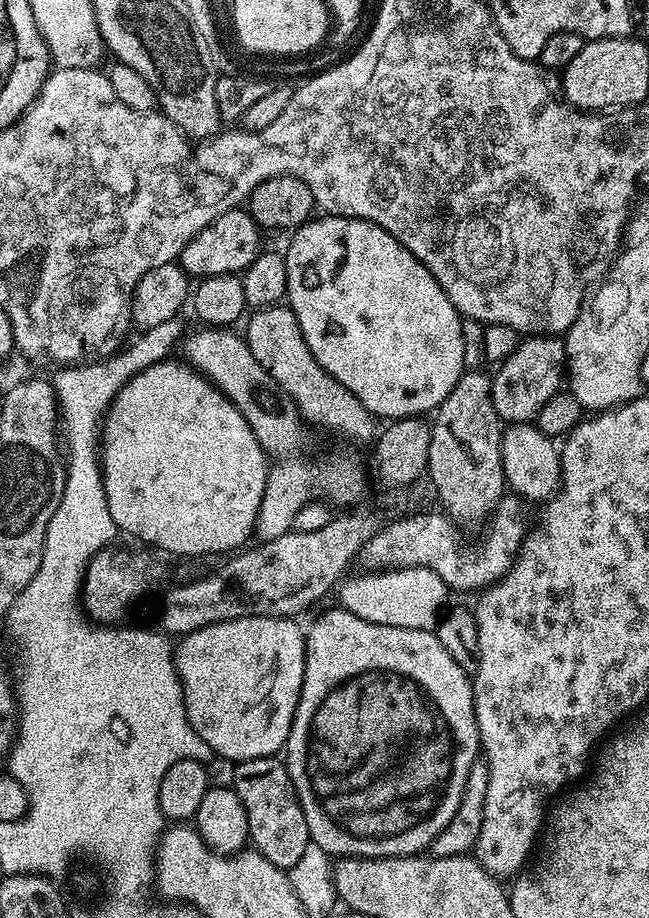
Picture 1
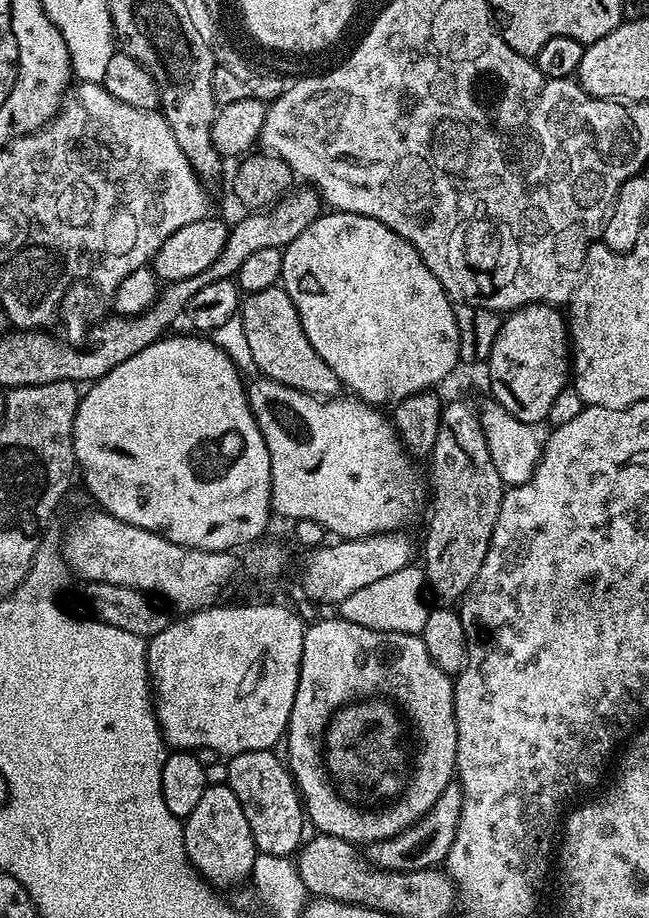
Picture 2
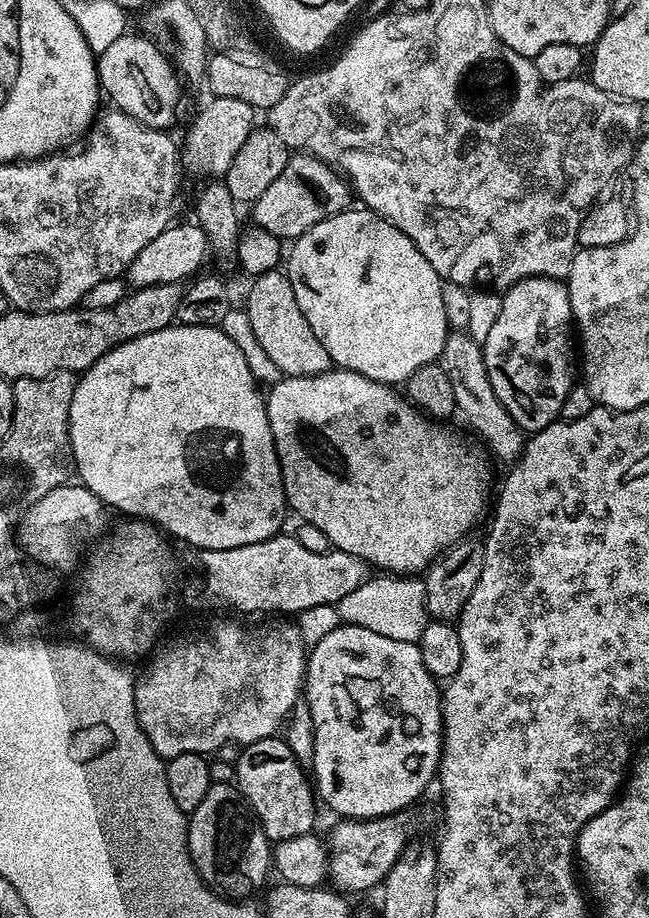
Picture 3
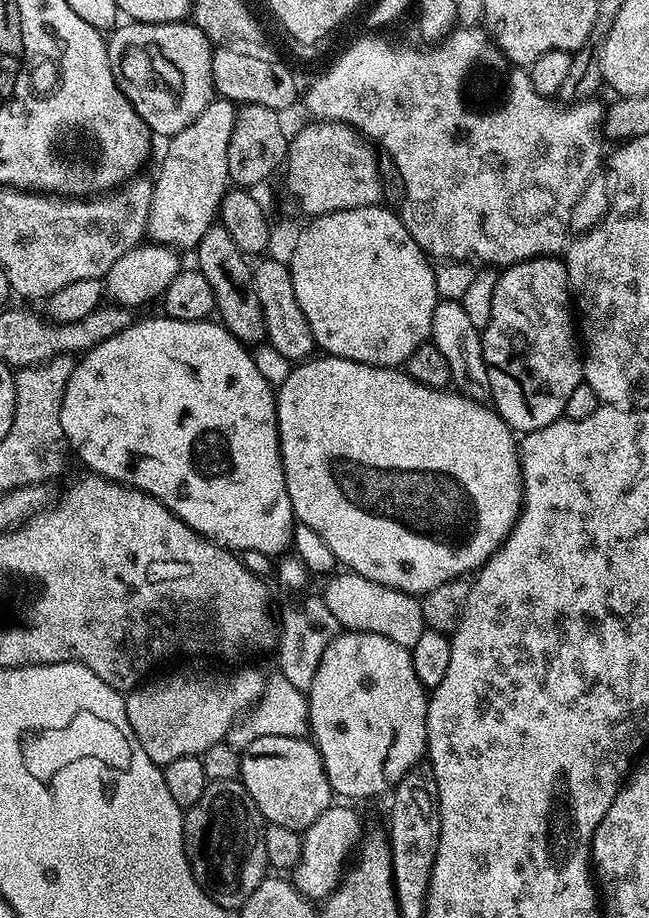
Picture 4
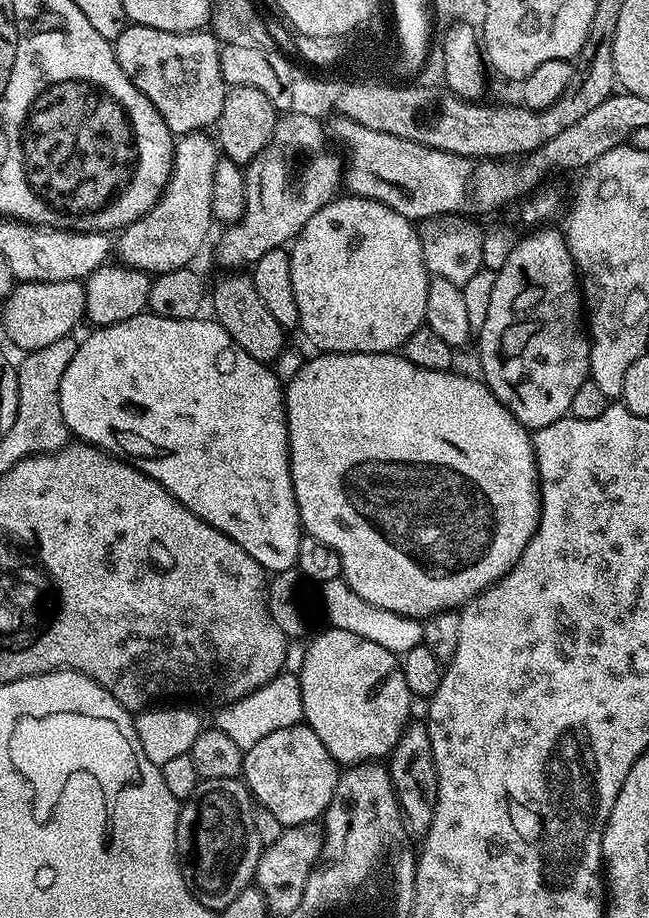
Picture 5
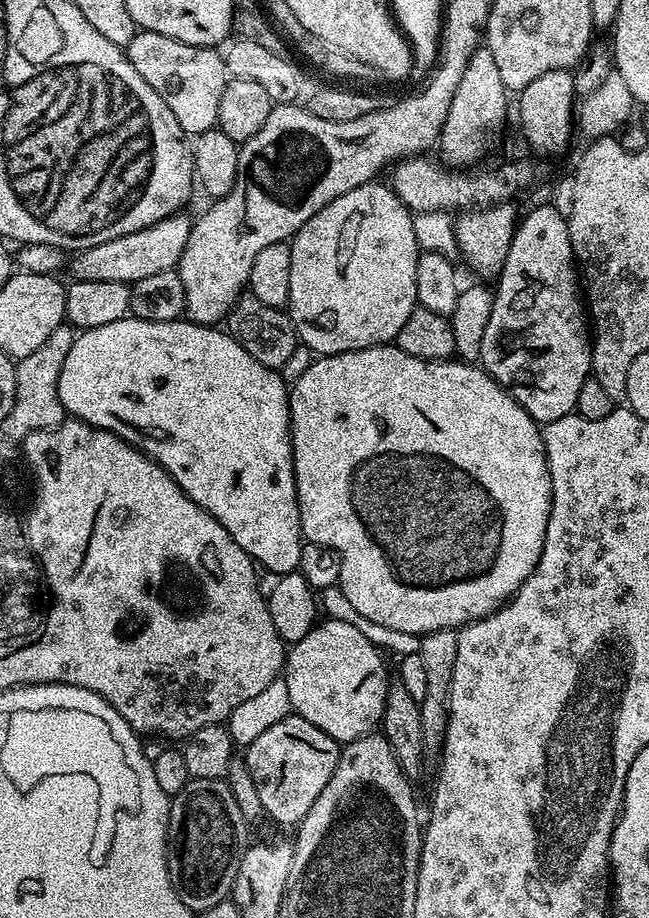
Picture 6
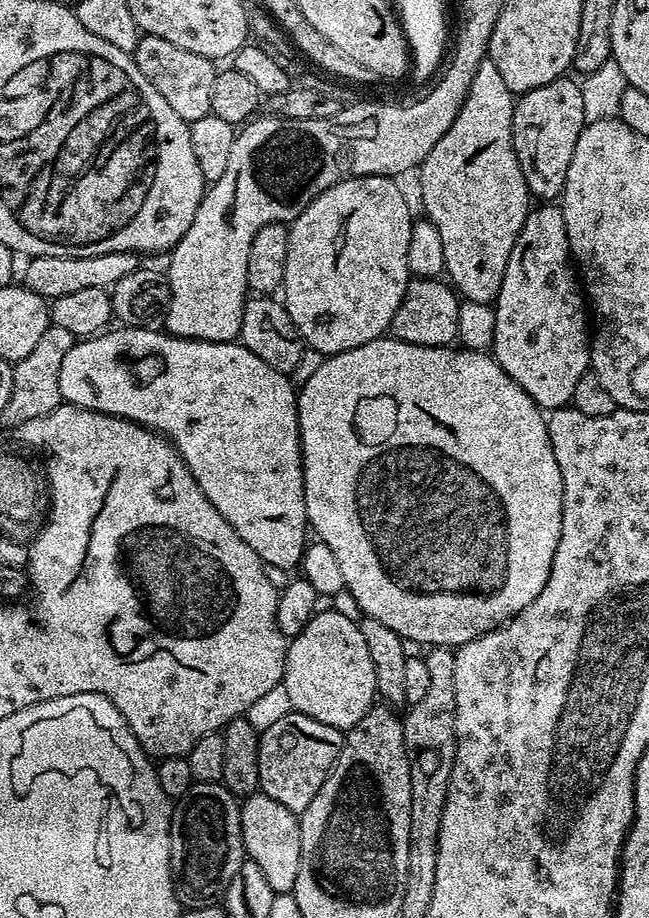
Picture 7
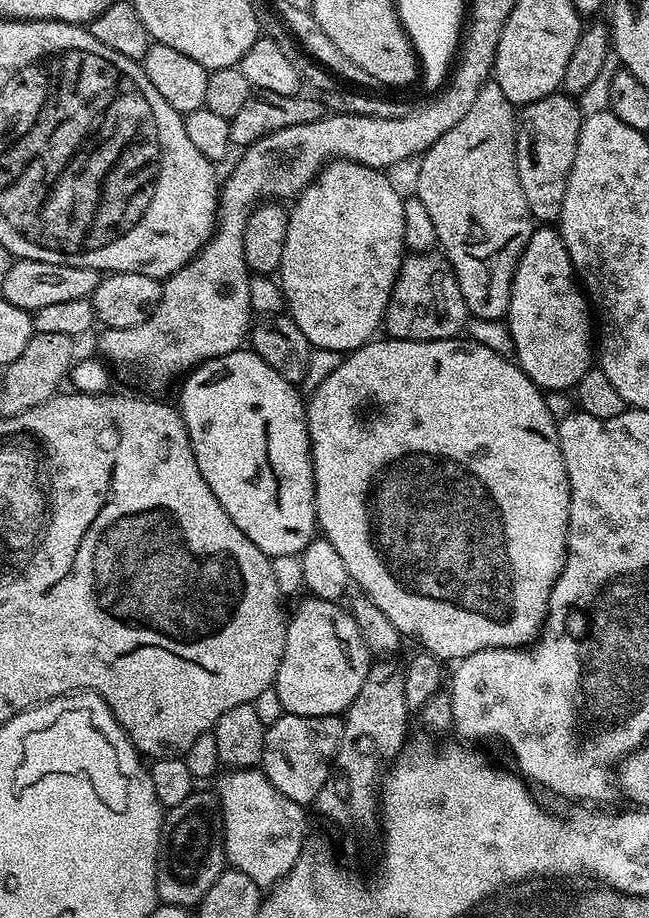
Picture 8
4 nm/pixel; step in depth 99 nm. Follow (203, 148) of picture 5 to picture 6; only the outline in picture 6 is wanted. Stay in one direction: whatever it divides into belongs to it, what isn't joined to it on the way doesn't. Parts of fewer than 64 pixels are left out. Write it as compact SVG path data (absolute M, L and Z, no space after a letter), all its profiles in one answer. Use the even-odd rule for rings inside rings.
M184 214L167 216L162 222L154 222L146 230L136 230L134 234L122 234L122 238L110 238L110 242L102 242L102 246L88 248L85 252L75 253L72 264L72 280L86 282L122 282L131 285L142 278L151 278L153 274L171 272L182 258L182 250L186 250L186 242L190 238L193 221L187 220Z

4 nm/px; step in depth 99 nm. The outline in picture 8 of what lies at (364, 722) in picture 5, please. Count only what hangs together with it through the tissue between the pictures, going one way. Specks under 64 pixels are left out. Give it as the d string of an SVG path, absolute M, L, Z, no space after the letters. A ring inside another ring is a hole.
M309 595L290 616L284 630L284 653L276 671L274 685L283 711L289 716L340 716L358 698L370 667L370 649L365 644L351 611L334 600L319 600Z

